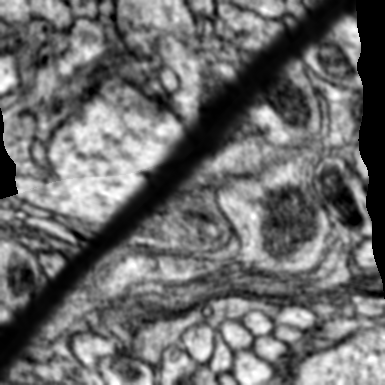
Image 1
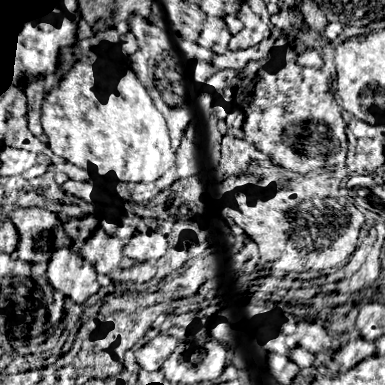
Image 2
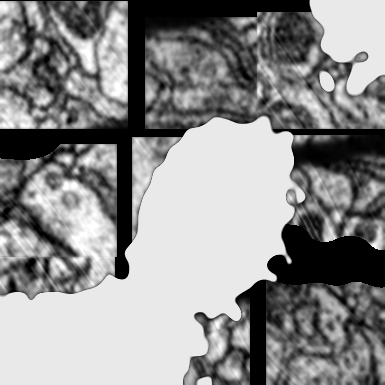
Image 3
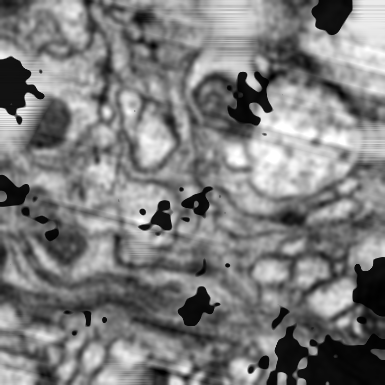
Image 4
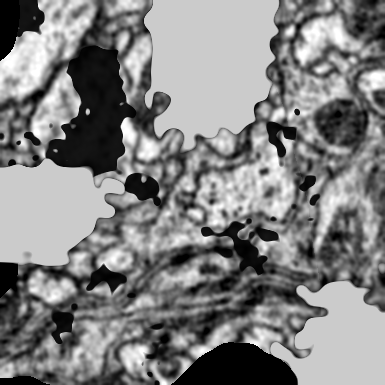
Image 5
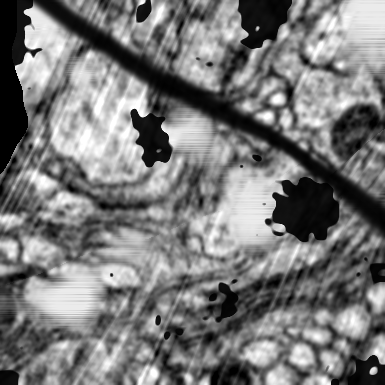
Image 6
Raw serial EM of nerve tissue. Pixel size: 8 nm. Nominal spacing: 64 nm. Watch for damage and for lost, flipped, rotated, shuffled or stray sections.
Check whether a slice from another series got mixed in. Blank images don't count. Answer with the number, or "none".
none

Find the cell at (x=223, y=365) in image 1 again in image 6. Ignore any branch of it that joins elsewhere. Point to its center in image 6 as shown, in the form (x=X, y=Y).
(x=279, y=380)

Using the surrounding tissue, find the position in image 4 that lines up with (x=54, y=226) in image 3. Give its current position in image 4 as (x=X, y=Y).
(x=341, y=69)

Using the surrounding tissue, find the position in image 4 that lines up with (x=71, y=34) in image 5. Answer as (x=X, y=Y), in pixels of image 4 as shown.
(x=319, y=57)

